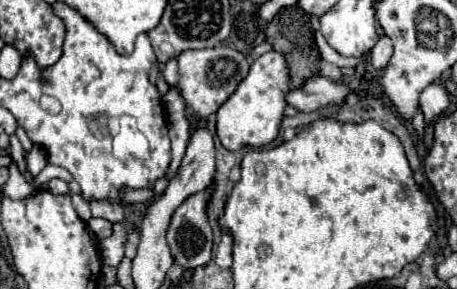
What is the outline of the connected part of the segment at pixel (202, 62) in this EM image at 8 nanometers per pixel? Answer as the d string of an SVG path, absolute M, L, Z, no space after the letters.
M227 45L183 51L177 61L179 61L179 91L187 107L195 111L199 117L209 117L211 113L217 113L217 109L233 95L233 91L245 79L251 67L251 63L245 59L243 53Z

